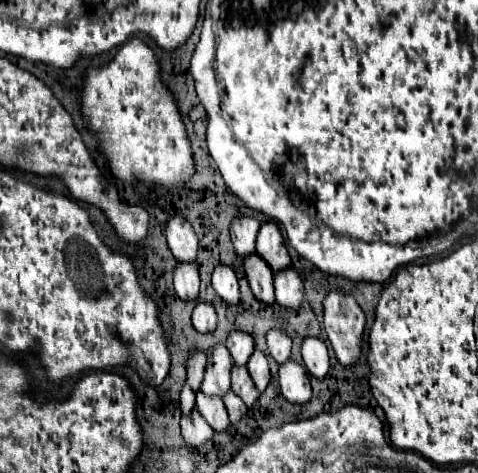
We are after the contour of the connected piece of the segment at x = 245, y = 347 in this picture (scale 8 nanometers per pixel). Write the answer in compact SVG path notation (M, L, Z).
M232 331L226 339L226 347L232 355L232 361L240 367L244 367L254 351L254 341L248 333L242 333L242 331Z

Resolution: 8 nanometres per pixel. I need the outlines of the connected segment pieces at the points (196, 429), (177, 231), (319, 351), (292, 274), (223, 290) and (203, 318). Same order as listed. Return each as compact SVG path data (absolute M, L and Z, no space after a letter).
M194 409L190 417L182 417L182 437L190 447L202 447L212 439L214 431L208 427L204 417Z
M180 215L172 217L166 225L168 247L178 263L196 263L198 255L198 239L192 231L192 225Z
M308 337L302 343L302 359L308 373L316 379L324 379L328 373L328 349L324 341L316 337Z
M284 269L274 273L274 287L276 287L276 301L280 307L296 311L304 299L304 283L296 269Z
M218 265L212 273L212 287L214 291L226 301L228 305L236 305L240 301L240 291L238 291L238 279L232 267Z
M196 303L192 313L192 325L198 333L212 333L216 329L216 311L208 303Z

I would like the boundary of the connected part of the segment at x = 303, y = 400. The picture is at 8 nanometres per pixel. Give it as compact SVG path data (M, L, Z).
M288 361L280 365L280 391L286 401L294 405L306 405L312 397L310 379L302 365Z

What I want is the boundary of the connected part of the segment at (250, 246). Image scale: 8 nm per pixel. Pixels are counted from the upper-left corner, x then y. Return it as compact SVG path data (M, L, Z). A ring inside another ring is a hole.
M242 217L242 219L234 219L232 227L230 227L230 237L236 249L238 257L248 257L256 253L256 235L258 235L260 223L254 217Z

